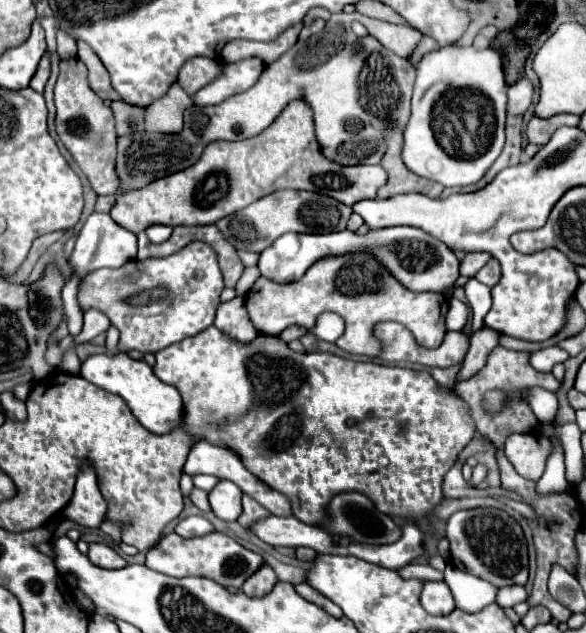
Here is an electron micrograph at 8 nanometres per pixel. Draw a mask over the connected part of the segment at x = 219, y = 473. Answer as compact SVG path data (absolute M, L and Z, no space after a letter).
M195 438L193 442L193 448L187 456L187 462L185 462L185 472L189 476L195 476L195 474L211 474L211 476L217 476L217 478L225 478L225 480L231 480L235 482L245 494L249 494L251 498L255 498L261 506L265 506L271 514L275 516L291 516L291 502L285 494L277 492L277 490L271 490L265 482L261 482L259 478L255 478L245 466L243 462L239 460L239 456L231 450L231 448L221 448L221 446L215 446L211 442L207 442L205 438Z

